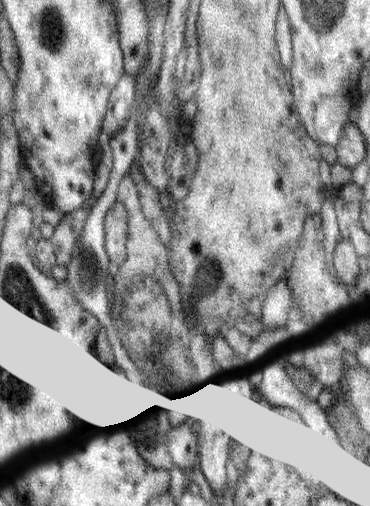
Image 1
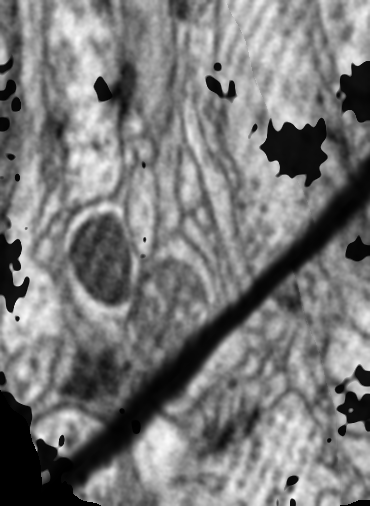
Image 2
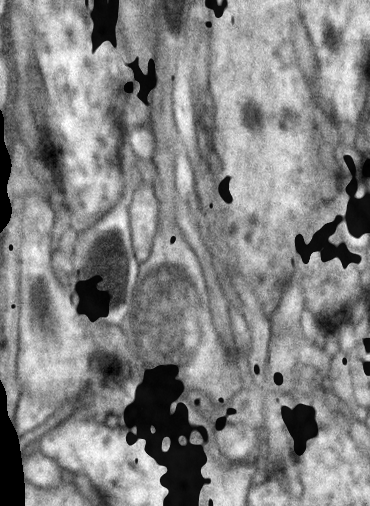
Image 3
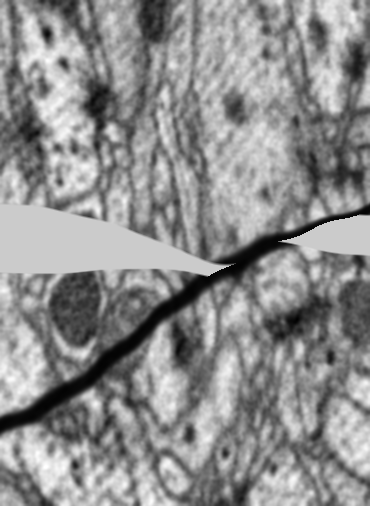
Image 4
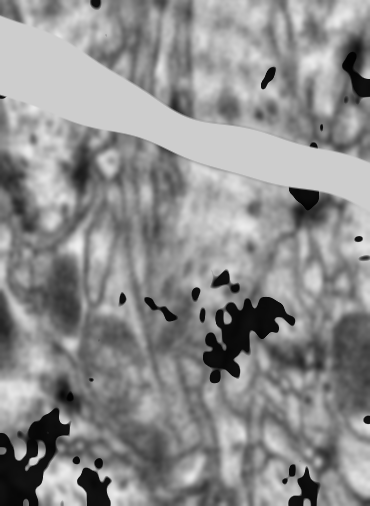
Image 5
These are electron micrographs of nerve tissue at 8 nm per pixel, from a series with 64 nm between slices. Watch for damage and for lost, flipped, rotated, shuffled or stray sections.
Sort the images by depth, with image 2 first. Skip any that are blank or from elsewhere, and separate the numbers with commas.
2, 4, 3, 5, 1

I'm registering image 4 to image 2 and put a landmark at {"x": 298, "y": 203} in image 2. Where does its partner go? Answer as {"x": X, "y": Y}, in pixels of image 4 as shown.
{"x": 261, "y": 196}

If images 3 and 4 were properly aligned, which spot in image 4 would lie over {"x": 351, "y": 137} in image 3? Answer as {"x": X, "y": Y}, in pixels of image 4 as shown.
{"x": 330, "y": 138}

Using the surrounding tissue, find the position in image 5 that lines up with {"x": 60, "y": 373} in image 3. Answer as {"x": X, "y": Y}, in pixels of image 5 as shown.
{"x": 13, "y": 390}

